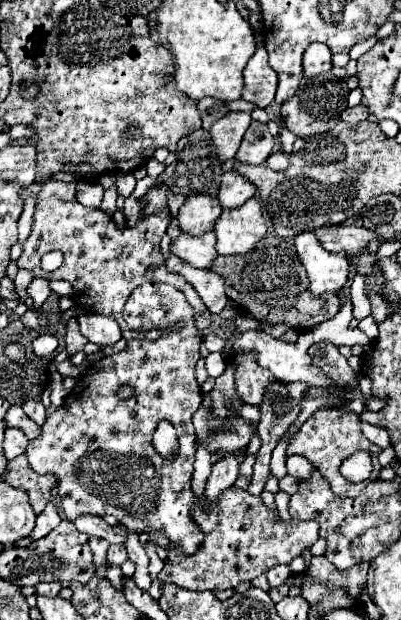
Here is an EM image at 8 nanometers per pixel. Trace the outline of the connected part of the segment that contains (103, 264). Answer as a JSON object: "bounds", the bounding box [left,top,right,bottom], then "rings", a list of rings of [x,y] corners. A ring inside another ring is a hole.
{"bounds":[17,180,211,330],"rings":[[[59,180],[45,182],[37,198],[31,234],[23,244],[23,254],[19,256],[17,264],[19,268],[31,270],[33,276],[71,282],[75,288],[73,302],[79,308],[85,308],[95,314],[113,316],[119,322],[119,326],[123,326],[123,306],[127,296],[145,282],[163,280],[167,284],[173,284],[177,290],[185,294],[187,302],[193,308],[197,330],[207,330],[211,324],[211,312],[205,308],[199,294],[195,294],[193,286],[189,286],[183,280],[183,276],[169,274],[165,268],[165,258],[161,254],[159,244],[161,244],[161,238],[165,236],[167,224],[169,224],[169,212],[159,212],[155,216],[141,218],[137,228],[133,230],[129,228],[119,230],[115,228],[112,216],[77,202],[73,182],[71,184],[59,182]],[[49,250],[61,250],[65,256],[63,266],[57,268],[55,272],[45,272],[41,268],[41,256]]]}

